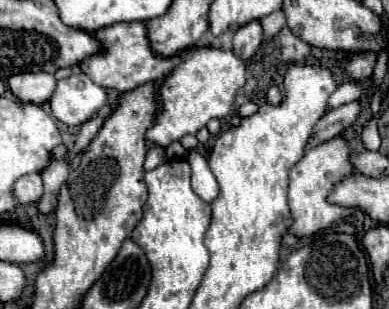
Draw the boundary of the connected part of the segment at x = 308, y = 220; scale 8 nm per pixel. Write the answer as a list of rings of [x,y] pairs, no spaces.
[[[334,136],[314,148],[310,148],[304,158],[290,170],[290,188],[288,188],[288,204],[294,218],[294,224],[290,226],[290,232],[296,236],[308,236],[318,230],[328,228],[330,224],[344,220],[356,212],[356,208],[330,204],[328,196],[332,194],[334,184],[342,182],[344,178],[354,174],[354,168],[350,164],[350,142],[344,136]]]

